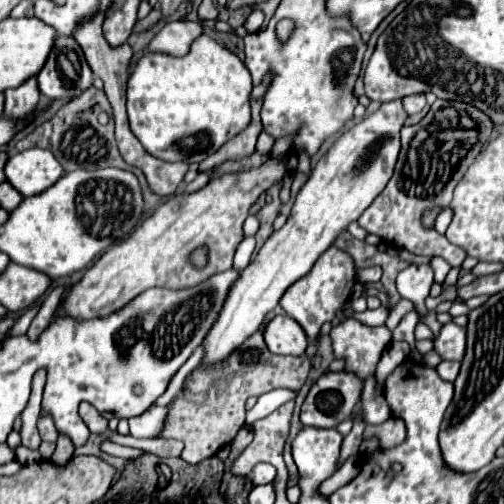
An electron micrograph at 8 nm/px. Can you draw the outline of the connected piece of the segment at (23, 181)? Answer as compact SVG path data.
M31 148L13 154L7 160L5 176L15 190L19 190L25 196L33 196L53 186L63 176L63 170L49 150Z

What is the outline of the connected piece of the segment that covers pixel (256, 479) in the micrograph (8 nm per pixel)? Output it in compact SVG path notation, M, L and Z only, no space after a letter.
M257 464L253 468L253 484L269 484L275 478L275 470L269 464Z

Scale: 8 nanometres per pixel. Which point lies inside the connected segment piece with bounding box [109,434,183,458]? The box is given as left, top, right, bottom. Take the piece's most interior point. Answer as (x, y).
(163, 447)

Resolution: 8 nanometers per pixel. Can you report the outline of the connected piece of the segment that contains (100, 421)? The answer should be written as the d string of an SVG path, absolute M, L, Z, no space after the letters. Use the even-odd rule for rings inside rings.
M83 402L81 406L79 406L79 414L81 414L81 418L83 418L83 422L87 424L87 428L93 432L93 434L103 434L103 432L107 432L107 420L91 406L91 404L87 404L87 402Z

